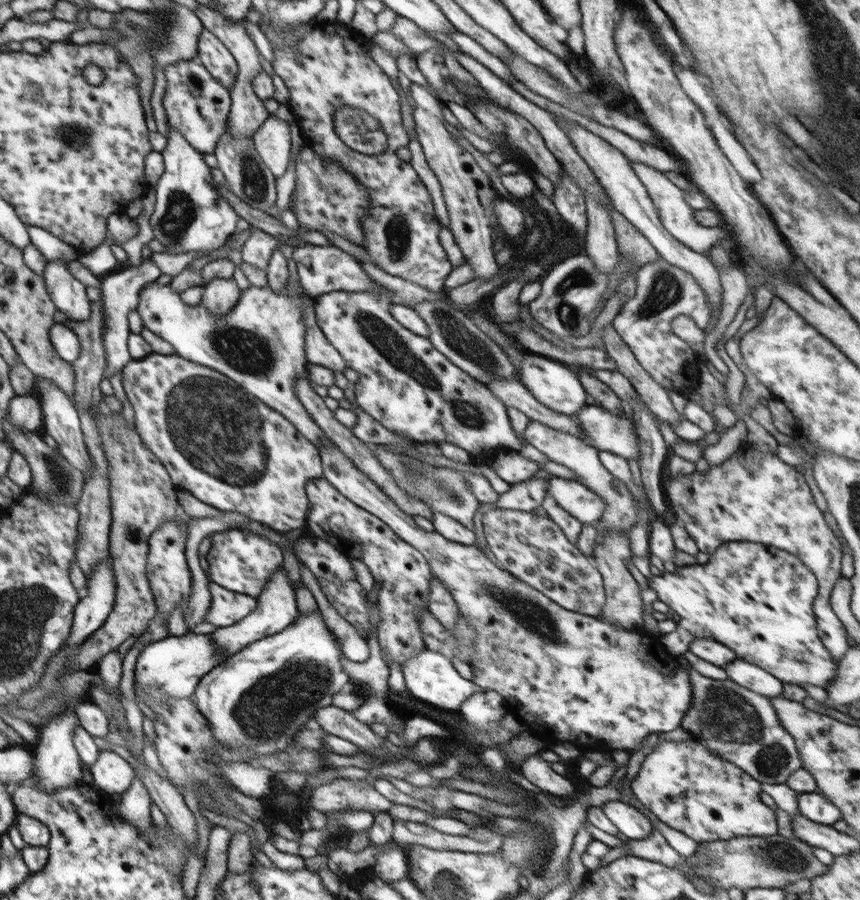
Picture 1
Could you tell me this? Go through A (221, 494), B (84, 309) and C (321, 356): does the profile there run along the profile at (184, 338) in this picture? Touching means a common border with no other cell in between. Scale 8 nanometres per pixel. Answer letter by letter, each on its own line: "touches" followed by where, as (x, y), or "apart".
A: touches (253, 395)
B: apart
C: touches (305, 329)

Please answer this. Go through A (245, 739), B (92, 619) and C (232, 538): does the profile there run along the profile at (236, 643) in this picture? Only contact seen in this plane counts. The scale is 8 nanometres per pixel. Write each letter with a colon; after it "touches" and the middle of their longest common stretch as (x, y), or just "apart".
A: touches (267, 635)
B: apart
C: touches (268, 580)

